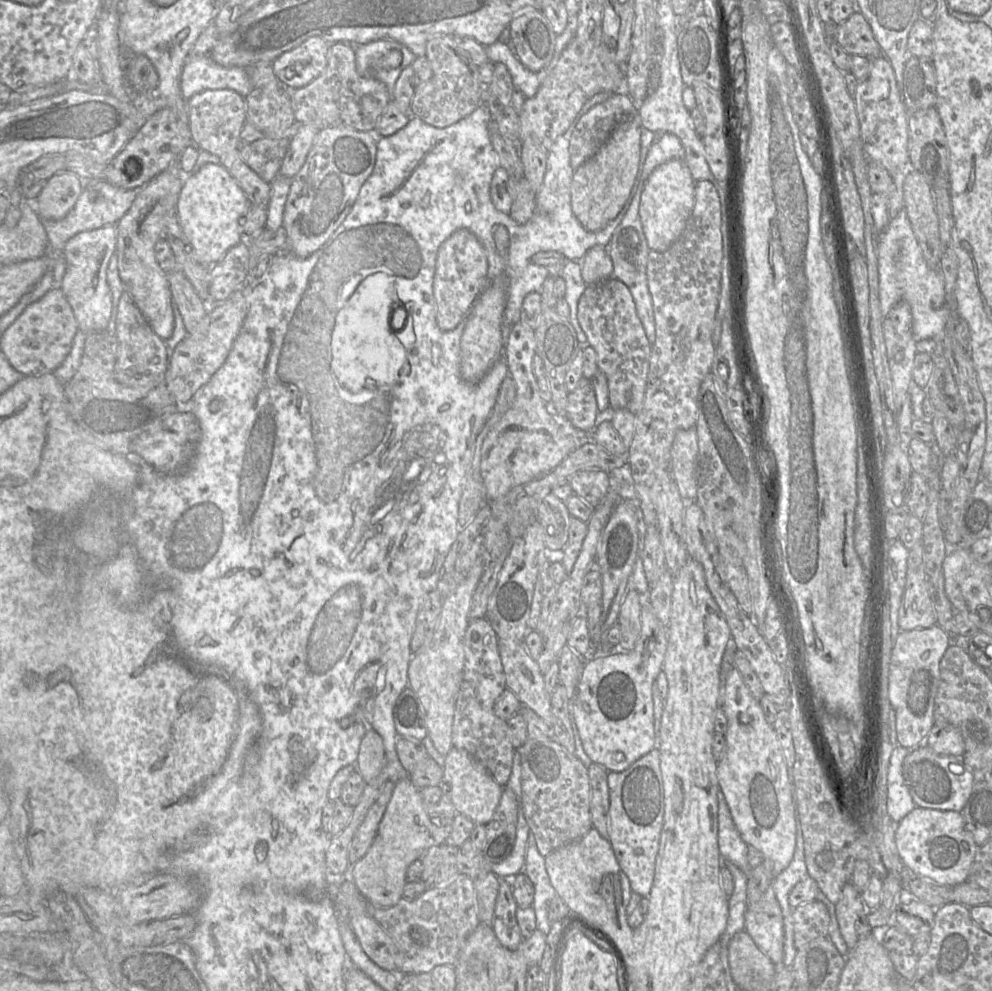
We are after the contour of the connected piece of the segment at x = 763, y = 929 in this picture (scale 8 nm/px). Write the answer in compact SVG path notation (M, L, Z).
M771 885L755 904L747 904L744 931L774 964L784 958L784 918Z

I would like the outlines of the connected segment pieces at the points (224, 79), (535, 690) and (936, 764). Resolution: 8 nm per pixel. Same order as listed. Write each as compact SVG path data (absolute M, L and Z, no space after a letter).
M211 23L199 36L185 59L181 74L181 90L185 98L205 90L230 89L245 97L254 89L249 78L248 68L238 66L224 67L214 62L209 53L218 39L217 28Z
M491 622L490 624L498 638L498 650L506 677L506 687L515 693L522 706L532 709L549 727L552 727L551 693L545 687L537 660L527 653L524 643L501 639L495 627Z
M927 745L910 750L903 762L902 774L917 807L941 811L961 812L975 783L973 770L965 765L962 756L938 754Z

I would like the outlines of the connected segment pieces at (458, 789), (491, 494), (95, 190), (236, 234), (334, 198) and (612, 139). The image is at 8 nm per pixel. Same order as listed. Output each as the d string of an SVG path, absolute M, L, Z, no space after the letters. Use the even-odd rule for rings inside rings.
M454 747L445 756L443 784L448 789L457 813L468 817L474 824L489 823L503 792L503 786L497 784L479 761L467 751Z
M518 321L508 332L503 350L508 375L515 382L516 395L510 408L504 413L497 424L488 432L481 445L480 476L486 489L488 501L495 501L513 488L524 486L544 474L555 469L572 451L591 440L590 432L575 428L567 417L556 417L551 406L548 406L539 393L537 378L533 372L532 361L536 353L534 328Z
M105 179L84 181L87 182L76 205L64 218L59 220L42 219L50 248L53 250L62 251L65 243L80 232L116 224L131 208L138 192L135 189L118 187Z
M207 163L187 174L177 201L176 215L196 259L211 267L242 239L240 223L250 202L232 175L220 163Z
M339 125L326 127L316 135L304 165L292 178L285 204L282 226L287 232L287 238L289 238L289 253L299 258L306 258L328 240L351 211L361 187L373 172L376 154L377 143L371 132Z
M638 114L617 125L597 153L573 173L571 206L579 222L590 231L603 229L623 209L639 172L641 124Z

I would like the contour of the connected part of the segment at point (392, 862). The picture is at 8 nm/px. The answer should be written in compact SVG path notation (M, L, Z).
M410 777L395 782L394 789L379 824L377 835L367 853L349 869L349 877L360 893L374 906L388 908L404 897L406 872L409 865L421 859L433 844L429 830L429 815L420 790Z

